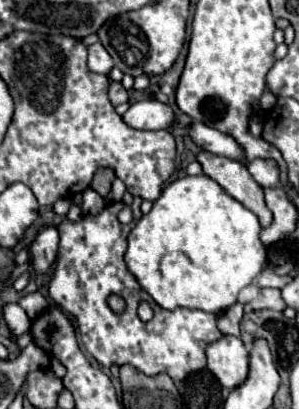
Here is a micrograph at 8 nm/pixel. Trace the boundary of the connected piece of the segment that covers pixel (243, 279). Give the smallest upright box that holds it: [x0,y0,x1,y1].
[125,176,267,314]

